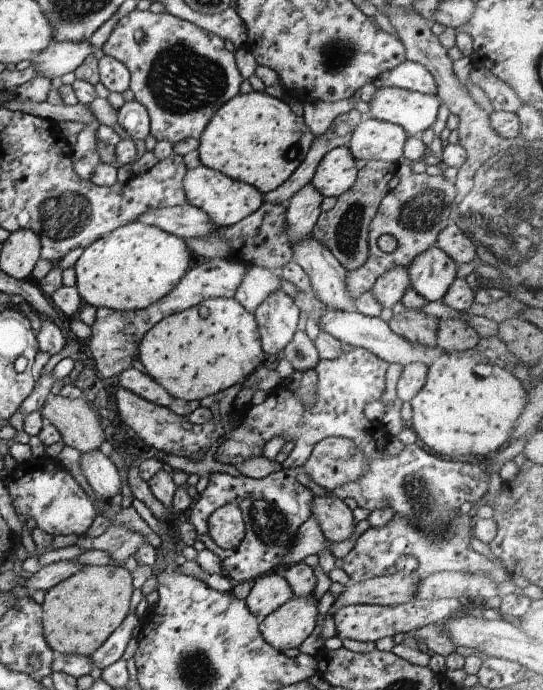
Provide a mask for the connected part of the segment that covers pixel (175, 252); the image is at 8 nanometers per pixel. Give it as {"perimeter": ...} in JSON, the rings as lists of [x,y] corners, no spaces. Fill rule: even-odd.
{"perimeter":[[[134,221],[116,228],[85,248],[76,258],[76,287],[84,303],[128,312],[148,308],[186,274],[190,254],[185,239],[158,226]]]}

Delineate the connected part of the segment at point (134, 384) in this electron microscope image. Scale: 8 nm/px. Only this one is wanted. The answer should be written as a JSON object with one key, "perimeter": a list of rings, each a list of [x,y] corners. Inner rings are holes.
{"perimeter":[[[132,367],[121,372],[118,376],[118,386],[134,392],[138,396],[157,404],[161,407],[169,407],[173,397],[162,388],[150,375],[140,372]]]}

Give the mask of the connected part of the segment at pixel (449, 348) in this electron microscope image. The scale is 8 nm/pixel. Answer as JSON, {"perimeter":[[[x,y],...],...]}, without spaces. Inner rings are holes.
{"perimeter":[[[439,319],[437,346],[446,353],[476,348],[479,334],[464,320]]]}

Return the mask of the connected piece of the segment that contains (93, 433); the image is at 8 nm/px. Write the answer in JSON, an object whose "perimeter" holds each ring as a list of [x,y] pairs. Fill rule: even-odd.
{"perimeter":[[[54,395],[39,411],[43,419],[58,429],[65,445],[80,450],[80,454],[98,450],[106,441],[102,413],[94,410],[82,396],[71,399]]]}

